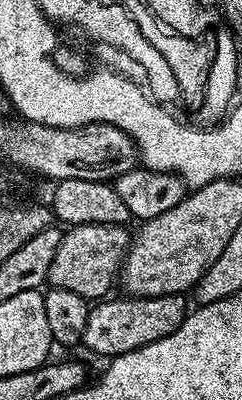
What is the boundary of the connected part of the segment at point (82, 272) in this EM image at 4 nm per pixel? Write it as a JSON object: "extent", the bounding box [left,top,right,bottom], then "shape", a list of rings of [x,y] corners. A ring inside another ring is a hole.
{"extent":[47,223,133,299],"shape":[[[119,223],[70,226],[62,234],[57,253],[53,255],[47,281],[56,289],[77,291],[77,295],[88,299],[106,298],[112,292],[111,284],[120,276],[133,244],[132,234],[130,236],[123,229],[126,228]]]}

